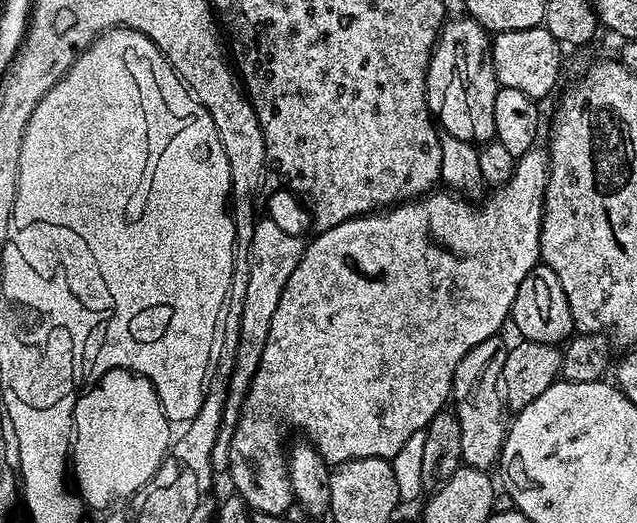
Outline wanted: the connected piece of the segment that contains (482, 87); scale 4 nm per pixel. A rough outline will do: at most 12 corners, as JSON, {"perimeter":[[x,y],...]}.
{"perimeter":[[478,20],[441,25],[425,86],[444,135],[497,135],[499,85]]}

